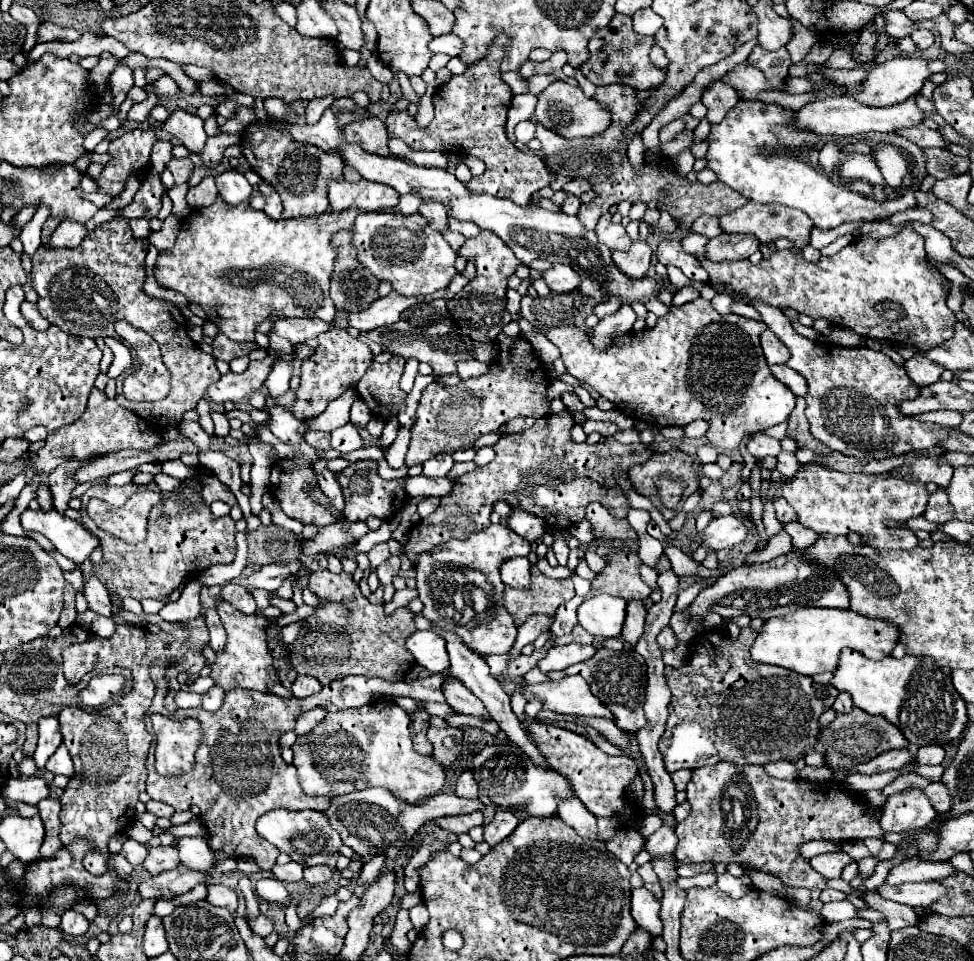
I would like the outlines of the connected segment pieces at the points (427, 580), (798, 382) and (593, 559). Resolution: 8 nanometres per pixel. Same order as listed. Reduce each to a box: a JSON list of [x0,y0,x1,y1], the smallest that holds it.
[[416,524,530,656],[770,364,806,396],[584,550,606,572]]

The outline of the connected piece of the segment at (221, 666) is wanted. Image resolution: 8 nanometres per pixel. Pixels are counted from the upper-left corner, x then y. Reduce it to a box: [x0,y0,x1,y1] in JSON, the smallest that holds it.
[210,600,280,693]

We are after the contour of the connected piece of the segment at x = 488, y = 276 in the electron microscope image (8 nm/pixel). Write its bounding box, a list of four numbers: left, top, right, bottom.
[448,230,520,342]

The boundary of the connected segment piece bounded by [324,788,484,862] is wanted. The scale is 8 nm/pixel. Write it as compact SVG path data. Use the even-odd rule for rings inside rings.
M366 788L360 792L332 798L332 804L324 814L332 822L332 828L340 834L342 842L350 846L360 860L368 862L374 856L384 854L386 860L392 862L426 822L440 816L470 814L474 810L484 810L484 804L480 800L458 798L456 794L450 794L450 792L440 792L424 804L406 804L404 800L394 798L394 794L384 788Z

